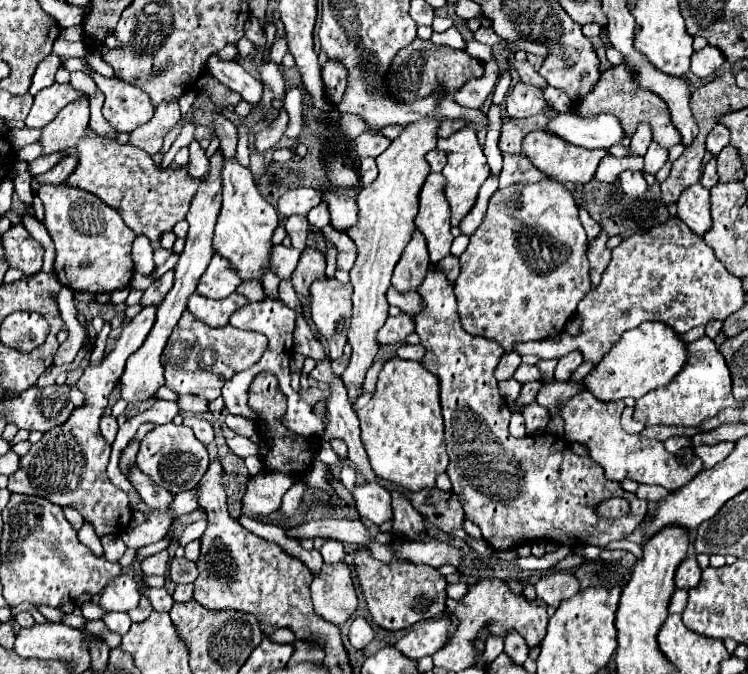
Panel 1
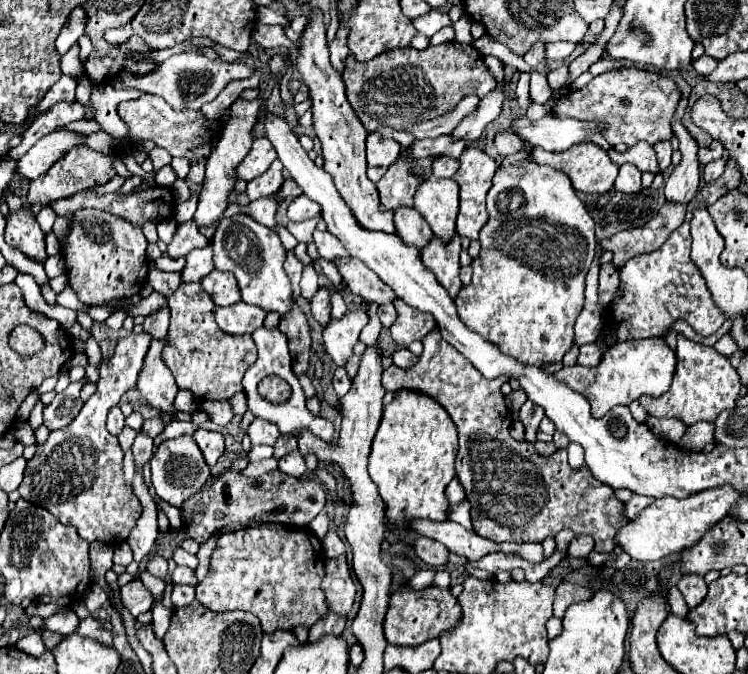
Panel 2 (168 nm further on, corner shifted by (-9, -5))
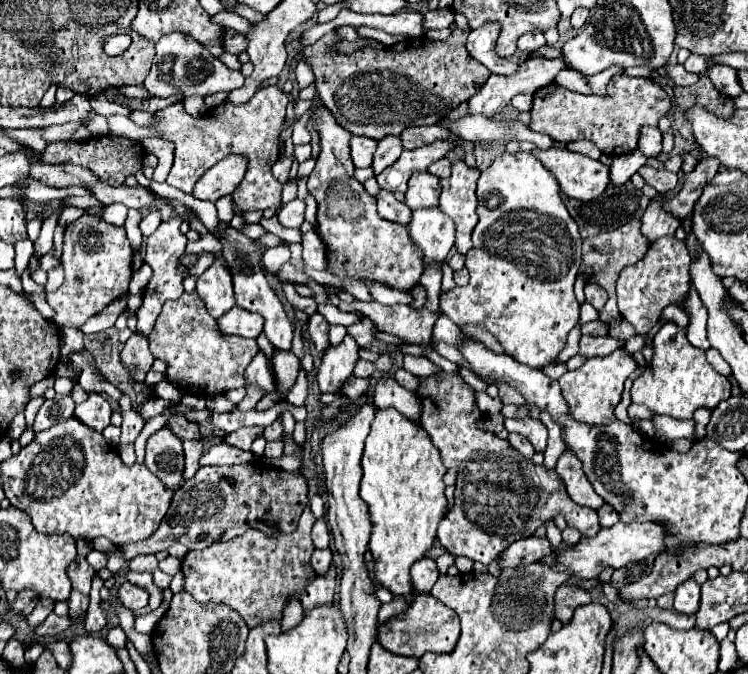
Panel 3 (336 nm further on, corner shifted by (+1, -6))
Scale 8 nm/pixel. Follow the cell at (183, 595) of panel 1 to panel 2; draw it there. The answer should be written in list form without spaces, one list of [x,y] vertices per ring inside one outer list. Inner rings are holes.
[[[175,585],[171,601],[173,601],[173,607],[177,607],[177,609],[187,607],[187,605],[191,605],[191,601],[195,601],[195,589],[189,585]]]

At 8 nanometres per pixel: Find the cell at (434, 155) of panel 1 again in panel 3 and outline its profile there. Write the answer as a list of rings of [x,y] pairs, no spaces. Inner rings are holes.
[[[439,158],[437,162],[433,162],[433,164],[429,166],[429,172],[431,172],[433,176],[437,176],[437,178],[447,178],[447,176],[451,174],[451,162],[449,162],[447,158]]]

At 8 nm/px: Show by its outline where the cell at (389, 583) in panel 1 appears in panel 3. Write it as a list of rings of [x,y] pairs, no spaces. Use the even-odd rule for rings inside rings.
[[[417,594],[415,602],[401,618],[391,618],[383,626],[379,626],[377,640],[385,650],[397,656],[421,658],[425,652],[449,654],[459,640],[459,618],[453,610],[449,610],[443,602],[437,602],[433,596]]]

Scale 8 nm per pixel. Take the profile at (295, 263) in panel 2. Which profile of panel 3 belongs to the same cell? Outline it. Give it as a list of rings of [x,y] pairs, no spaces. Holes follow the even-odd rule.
[[[275,246],[275,248],[265,250],[263,256],[261,256],[261,262],[263,262],[265,272],[269,272],[273,276],[277,272],[277,268],[289,260],[289,256],[291,256],[291,252],[285,246]]]

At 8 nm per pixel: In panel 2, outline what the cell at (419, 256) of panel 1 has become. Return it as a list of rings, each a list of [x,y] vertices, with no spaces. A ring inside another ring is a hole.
[[[397,209],[395,213],[395,231],[401,237],[401,241],[409,247],[417,247],[419,251],[429,245],[429,241],[433,239],[431,227],[419,217],[417,209]]]

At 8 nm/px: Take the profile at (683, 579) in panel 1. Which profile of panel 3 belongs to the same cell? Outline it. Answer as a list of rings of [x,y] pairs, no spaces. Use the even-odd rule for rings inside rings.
[[[689,578],[675,590],[675,610],[681,614],[695,614],[699,610],[699,584]]]

